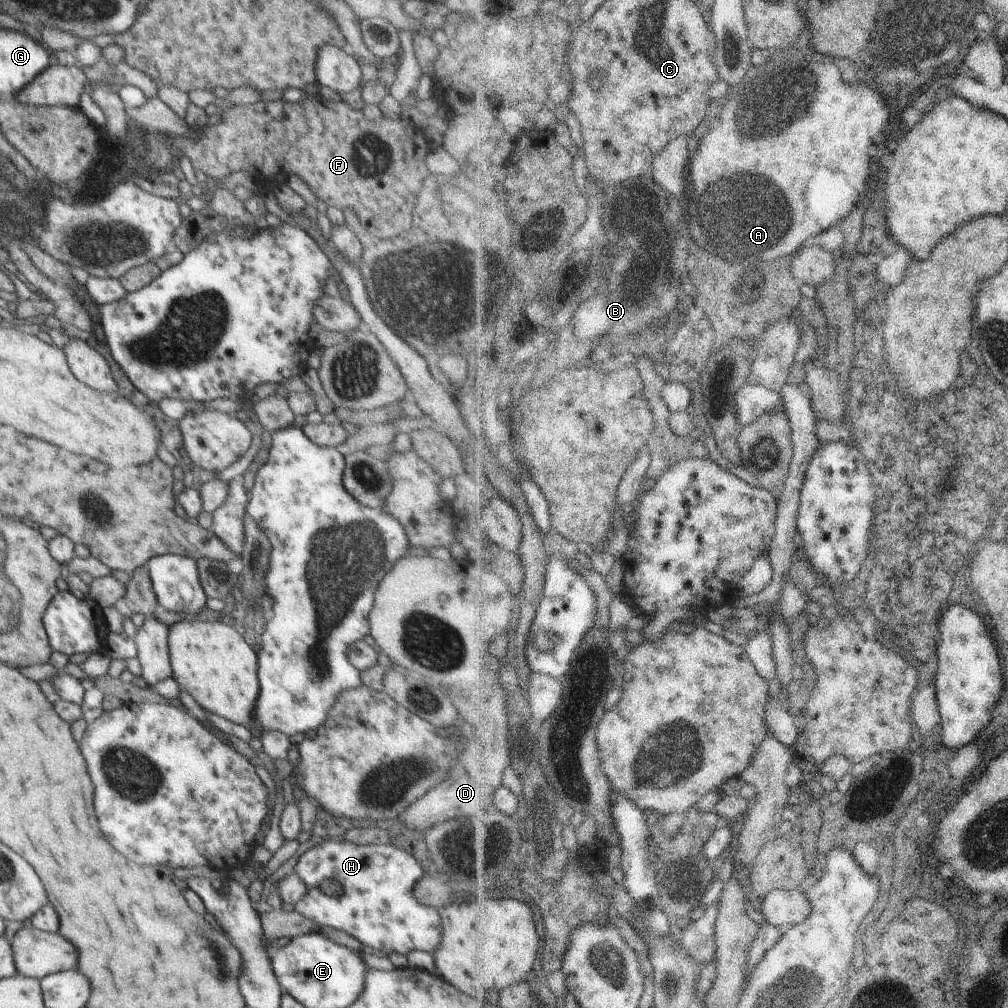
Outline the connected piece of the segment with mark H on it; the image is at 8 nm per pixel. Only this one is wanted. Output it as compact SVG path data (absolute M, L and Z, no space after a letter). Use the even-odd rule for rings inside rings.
M343 836L324 839L312 850L306 850L298 857L296 874L306 884L306 896L294 905L295 911L302 917L312 918L319 926L344 930L362 944L382 950L386 954L396 952L410 954L413 950L429 952L431 955L441 943L442 920L437 908L424 906L414 896L414 884L419 882L424 870L414 855L406 850L388 844L350 844Z

